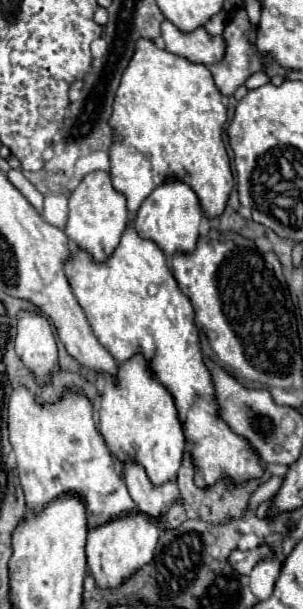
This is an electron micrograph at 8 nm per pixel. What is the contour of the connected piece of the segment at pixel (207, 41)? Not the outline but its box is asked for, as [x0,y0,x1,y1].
[161,20,225,66]

